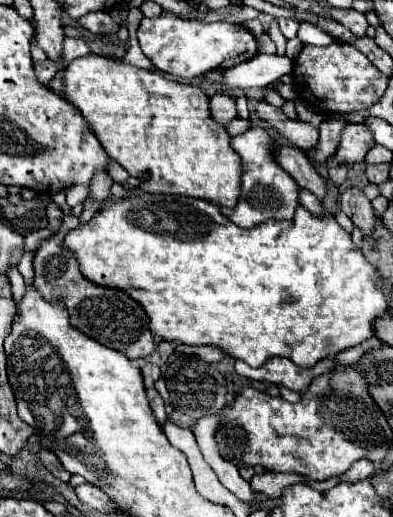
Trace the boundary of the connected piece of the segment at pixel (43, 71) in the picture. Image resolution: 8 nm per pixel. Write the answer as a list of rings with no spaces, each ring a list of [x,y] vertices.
[[[49,60],[43,64],[35,64],[35,76],[45,86],[51,82],[51,78],[57,74],[57,70],[59,70],[59,66],[55,62],[49,62]]]

